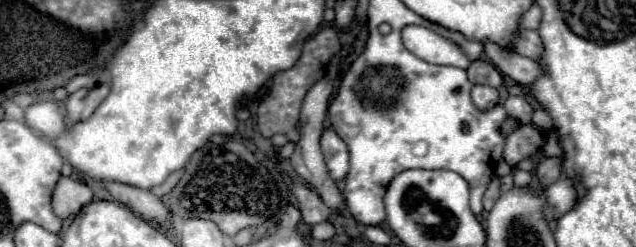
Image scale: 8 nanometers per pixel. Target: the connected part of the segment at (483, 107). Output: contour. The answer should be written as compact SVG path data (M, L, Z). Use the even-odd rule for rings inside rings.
M474 85L472 87L472 101L480 111L488 111L498 103L498 91L488 85Z

